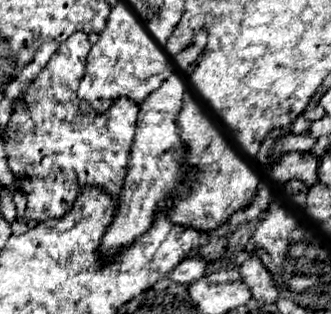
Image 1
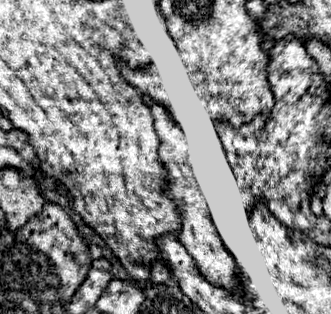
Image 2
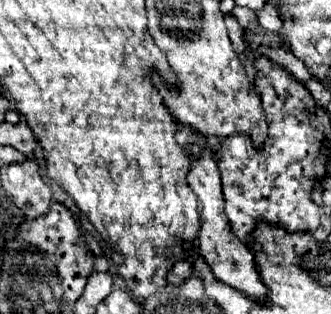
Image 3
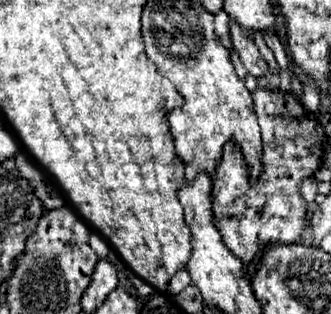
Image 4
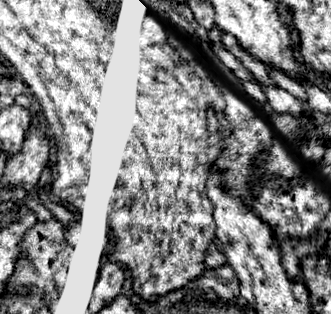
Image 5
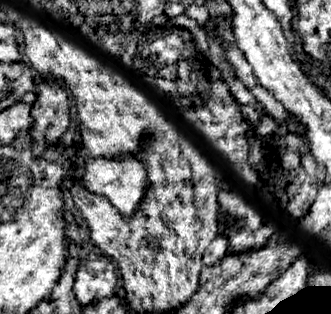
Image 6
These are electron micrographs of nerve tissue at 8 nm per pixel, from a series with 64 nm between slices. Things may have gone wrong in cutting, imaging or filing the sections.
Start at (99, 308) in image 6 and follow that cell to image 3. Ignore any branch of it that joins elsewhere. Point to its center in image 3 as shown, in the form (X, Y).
(119, 312)

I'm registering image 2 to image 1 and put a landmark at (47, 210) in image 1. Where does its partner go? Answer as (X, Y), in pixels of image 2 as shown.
(294, 219)

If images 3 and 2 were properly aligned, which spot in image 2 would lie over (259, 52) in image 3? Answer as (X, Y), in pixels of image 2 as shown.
(286, 39)

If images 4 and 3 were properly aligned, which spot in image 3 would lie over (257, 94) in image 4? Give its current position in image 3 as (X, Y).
(262, 89)

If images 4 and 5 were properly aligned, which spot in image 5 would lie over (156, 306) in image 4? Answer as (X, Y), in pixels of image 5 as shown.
(163, 304)

